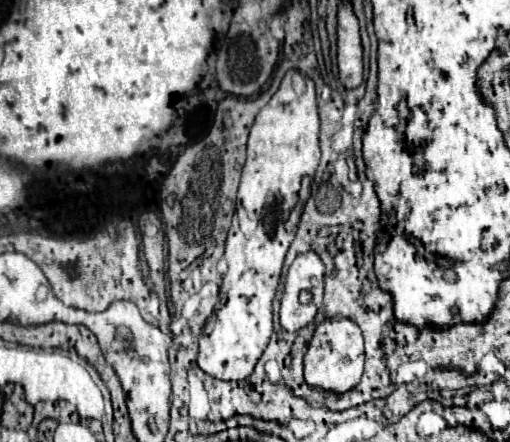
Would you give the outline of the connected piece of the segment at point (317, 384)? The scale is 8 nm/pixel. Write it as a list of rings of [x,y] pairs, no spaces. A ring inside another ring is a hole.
[[[336,318],[322,320],[312,334],[312,340],[308,342],[308,350],[304,356],[306,384],[322,392],[344,394],[360,382],[362,368],[364,368],[364,340],[362,340],[358,324],[348,318],[346,320],[336,320]]]

